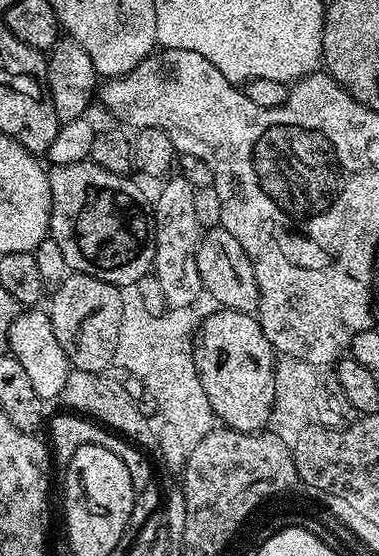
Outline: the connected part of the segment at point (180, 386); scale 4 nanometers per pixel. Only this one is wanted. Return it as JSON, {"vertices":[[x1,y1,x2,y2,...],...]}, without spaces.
{"vertices":[[137,285,121,287,120,292,118,362,122,366,134,370,136,374,144,376,146,382,158,390,158,392,148,393,149,399,153,403,162,400,162,402,174,404,174,408,182,416,172,416,172,420,176,420,176,424,178,424,173,435,179,438,188,438,188,441,194,445,210,434,216,424,194,362,194,339,196,329,200,324,200,314,197,314,197,309,193,307,178,308,167,311,165,314,150,313,145,311]]}

